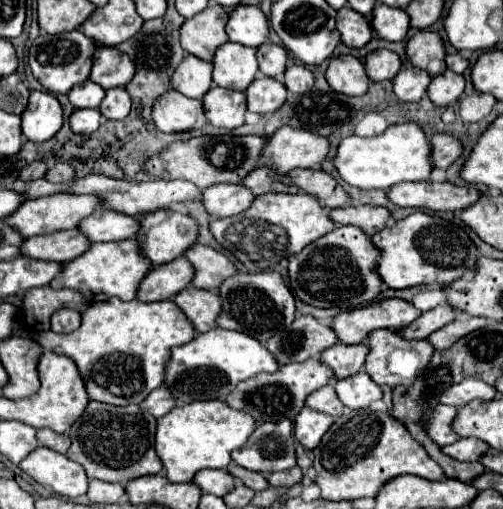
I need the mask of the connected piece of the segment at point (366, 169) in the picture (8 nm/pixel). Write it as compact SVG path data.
M417 123L391 125L383 135L377 137L347 137L337 147L335 167L339 175L355 187L361 189L391 189L403 181L427 181L431 163L431 141Z

